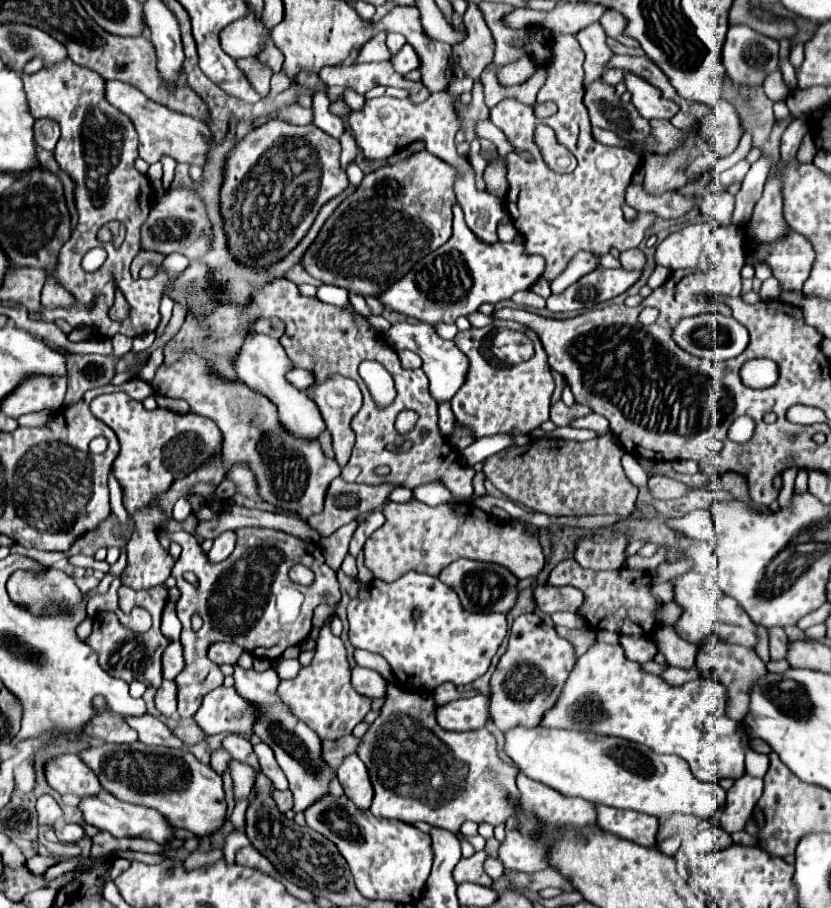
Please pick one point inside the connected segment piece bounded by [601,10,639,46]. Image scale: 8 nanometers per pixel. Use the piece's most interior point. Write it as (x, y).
(612, 21)

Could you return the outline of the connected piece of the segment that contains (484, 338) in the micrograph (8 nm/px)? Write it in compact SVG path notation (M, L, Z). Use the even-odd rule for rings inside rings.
M495 320L493 326L469 328L469 330L457 332L455 344L469 358L465 384L459 388L459 392L451 400L453 414L461 424L469 426L473 432L481 432L481 436L493 436L493 434L511 432L511 430L515 434L525 434L533 428L539 428L545 420L549 420L549 404L551 404L551 394L555 390L555 380L551 376L551 368L547 364L547 354L543 352L543 344L537 340L537 336L529 328L521 328L521 324L517 322ZM503 328L519 330L529 338L533 338L533 344L535 344L533 358L517 366L501 362L491 352L491 342L495 334Z

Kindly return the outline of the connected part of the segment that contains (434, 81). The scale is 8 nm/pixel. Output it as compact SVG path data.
M427 36L427 88L443 92L447 88L445 70L451 66L451 46Z

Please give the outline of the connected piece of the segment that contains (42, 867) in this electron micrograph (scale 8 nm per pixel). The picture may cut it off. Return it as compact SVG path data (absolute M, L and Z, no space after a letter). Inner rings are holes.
M37 854L27 860L27 866L31 868L31 872L39 872L39 874L41 874L41 872L45 872L47 868L59 864L61 860L63 860L63 858L57 858L57 856L41 856Z

